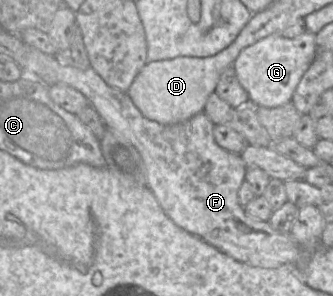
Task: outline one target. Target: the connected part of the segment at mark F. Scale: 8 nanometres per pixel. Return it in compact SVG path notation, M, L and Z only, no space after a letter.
M25 44L26 46L26 57L23 58L22 67L28 71L35 72L41 79L47 84L65 84L69 87L72 87L79 92L81 92L91 103L94 109L98 112L105 124L121 134L125 139L127 139L139 152L141 161L142 161L142 173L144 173L143 183L151 190L156 200L158 201L160 207L163 209L165 214L181 229L201 238L205 242L214 246L224 254L235 259L238 262L260 268L277 268L284 264L297 264L300 263L302 259L303 249L302 247L290 236L290 234L282 234L275 231L267 221L259 221L245 213L244 207L239 203L238 192L241 188L247 171L247 165L244 160L241 158L240 154L235 154L221 148L215 141L213 130L215 124L204 114L200 113L194 117L186 120L184 122L175 123L175 124L161 124L153 120L146 118L140 110L135 106L130 96L126 91L121 91L119 89L111 87L107 84L102 77L90 66L87 68L78 68L69 64L61 63L55 55L46 54L30 45Z

